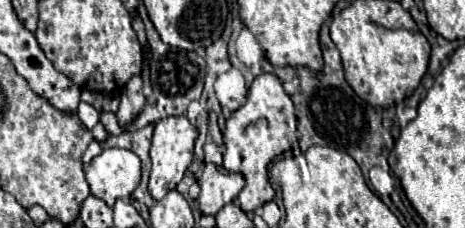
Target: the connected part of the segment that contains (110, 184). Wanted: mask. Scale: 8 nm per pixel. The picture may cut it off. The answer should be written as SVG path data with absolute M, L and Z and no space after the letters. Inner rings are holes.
M104 148L84 172L92 196L114 206L116 200L130 198L140 184L140 158L130 150Z

